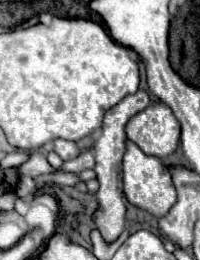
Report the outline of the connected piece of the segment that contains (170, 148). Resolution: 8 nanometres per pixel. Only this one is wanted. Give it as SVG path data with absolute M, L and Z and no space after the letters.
M152 103L128 121L126 135L146 155L166 157L178 147L180 123L168 105Z

